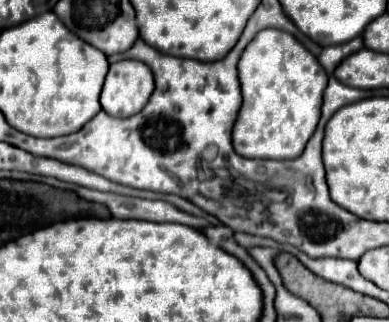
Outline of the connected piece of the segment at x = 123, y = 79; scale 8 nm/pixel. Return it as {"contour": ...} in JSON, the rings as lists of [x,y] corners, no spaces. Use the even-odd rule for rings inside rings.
{"contour":[[[125,59],[109,67],[101,91],[101,105],[113,117],[131,117],[145,107],[153,93],[151,69],[137,61]]]}

